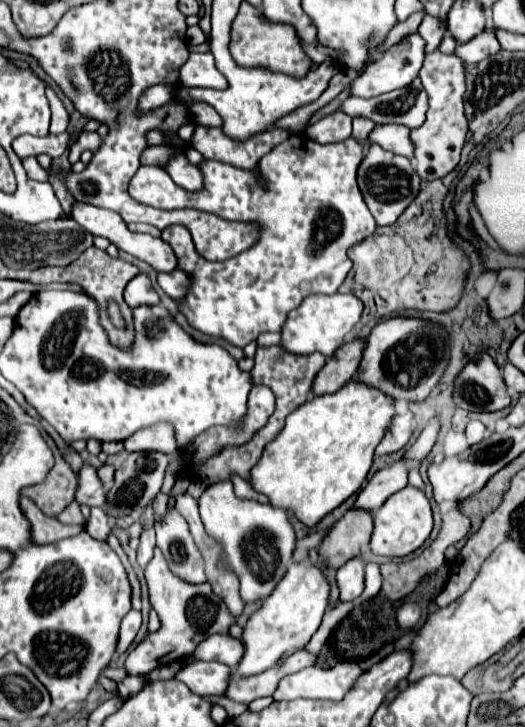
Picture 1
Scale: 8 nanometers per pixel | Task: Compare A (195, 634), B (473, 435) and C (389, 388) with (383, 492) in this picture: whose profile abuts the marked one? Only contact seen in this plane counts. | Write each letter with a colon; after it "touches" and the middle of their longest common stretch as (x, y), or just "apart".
A: apart
B: apart
C: apart

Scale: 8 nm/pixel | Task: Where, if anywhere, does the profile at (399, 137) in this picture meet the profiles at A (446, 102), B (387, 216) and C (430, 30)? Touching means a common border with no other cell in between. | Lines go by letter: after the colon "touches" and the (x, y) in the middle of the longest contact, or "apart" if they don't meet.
A: touches (413, 146)
B: touches (393, 152)
C: apart

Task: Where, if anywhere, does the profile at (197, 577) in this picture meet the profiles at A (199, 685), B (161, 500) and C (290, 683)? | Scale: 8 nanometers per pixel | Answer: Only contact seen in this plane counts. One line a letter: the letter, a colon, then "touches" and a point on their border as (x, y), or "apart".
A: apart
B: touches (163, 517)
C: apart

